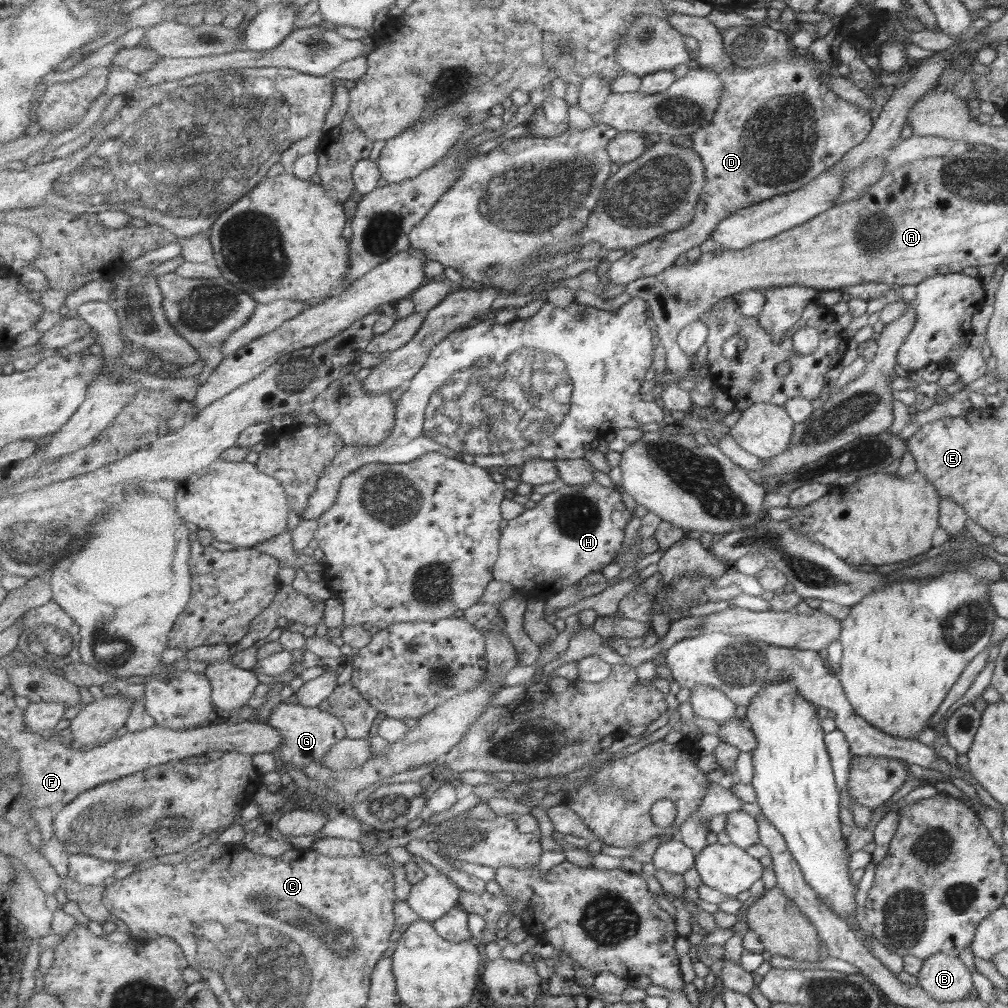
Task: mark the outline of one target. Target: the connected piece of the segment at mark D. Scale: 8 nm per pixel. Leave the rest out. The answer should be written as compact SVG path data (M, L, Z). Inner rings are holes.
M794 52L789 60L751 67L733 66L731 72L717 72L723 92L719 104L709 122L701 124L691 136L692 149L704 163L705 185L697 202L695 219L684 229L665 233L644 245L627 251L620 259L611 263L612 285L628 285L639 278L651 277L683 260L685 252L707 240L716 225L740 209L756 205L769 198L787 194L811 183L821 172L833 167L843 154L860 144L872 127L868 111L861 106L845 102L833 94L821 80L823 73L835 73L835 67L814 60L803 52Z

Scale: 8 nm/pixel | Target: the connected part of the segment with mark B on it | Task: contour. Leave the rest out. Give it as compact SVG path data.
M933 954L922 960L916 981L916 985L937 1002L967 999L973 986L963 962L947 954Z

